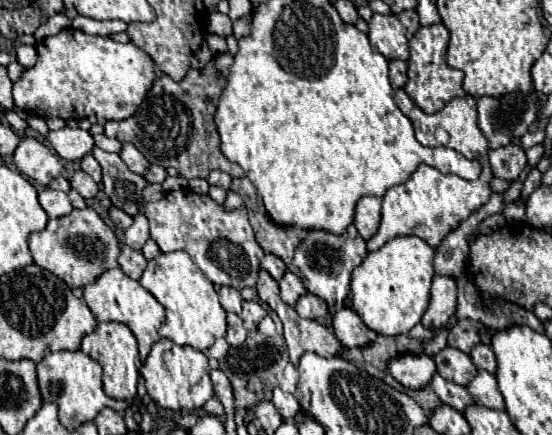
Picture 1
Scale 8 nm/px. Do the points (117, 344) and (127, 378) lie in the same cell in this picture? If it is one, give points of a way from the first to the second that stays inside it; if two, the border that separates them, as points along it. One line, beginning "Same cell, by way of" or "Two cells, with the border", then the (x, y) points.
Same cell, by way of (131, 369)

